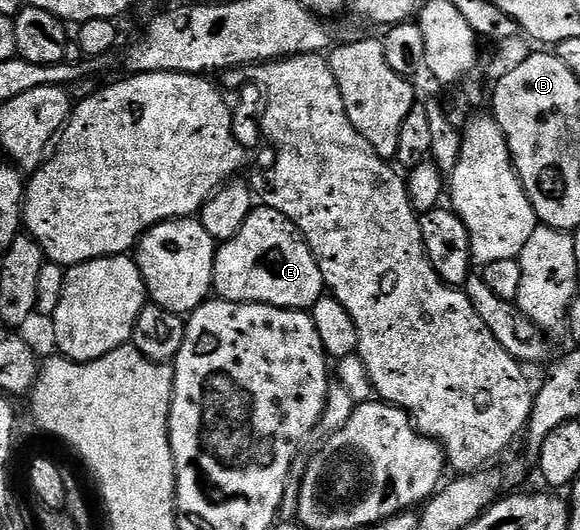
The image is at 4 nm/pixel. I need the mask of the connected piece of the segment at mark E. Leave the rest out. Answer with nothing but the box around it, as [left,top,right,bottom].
[213,208,326,310]

